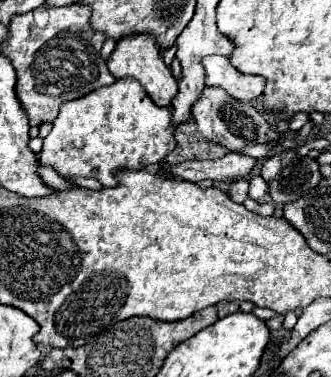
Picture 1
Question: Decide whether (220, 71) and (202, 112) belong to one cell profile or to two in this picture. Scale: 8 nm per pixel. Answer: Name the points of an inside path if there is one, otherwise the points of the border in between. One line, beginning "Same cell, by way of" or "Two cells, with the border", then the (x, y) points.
Two cells, with the border (207, 84), (214, 87), (224, 88), (231, 96), (233, 96), (233, 98), (236, 98), (241, 102), (251, 103)

